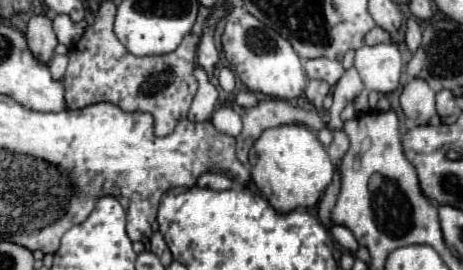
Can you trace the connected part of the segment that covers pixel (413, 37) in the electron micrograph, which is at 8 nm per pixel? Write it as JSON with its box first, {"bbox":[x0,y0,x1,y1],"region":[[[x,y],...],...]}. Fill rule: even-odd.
{"bbox":[406,17,422,53],"region":[[[410,17],[410,19],[408,19],[408,31],[406,31],[408,51],[410,51],[410,53],[418,51],[420,43],[422,43],[422,33],[420,33],[420,27],[418,27],[418,19],[416,19],[416,17]]]}

